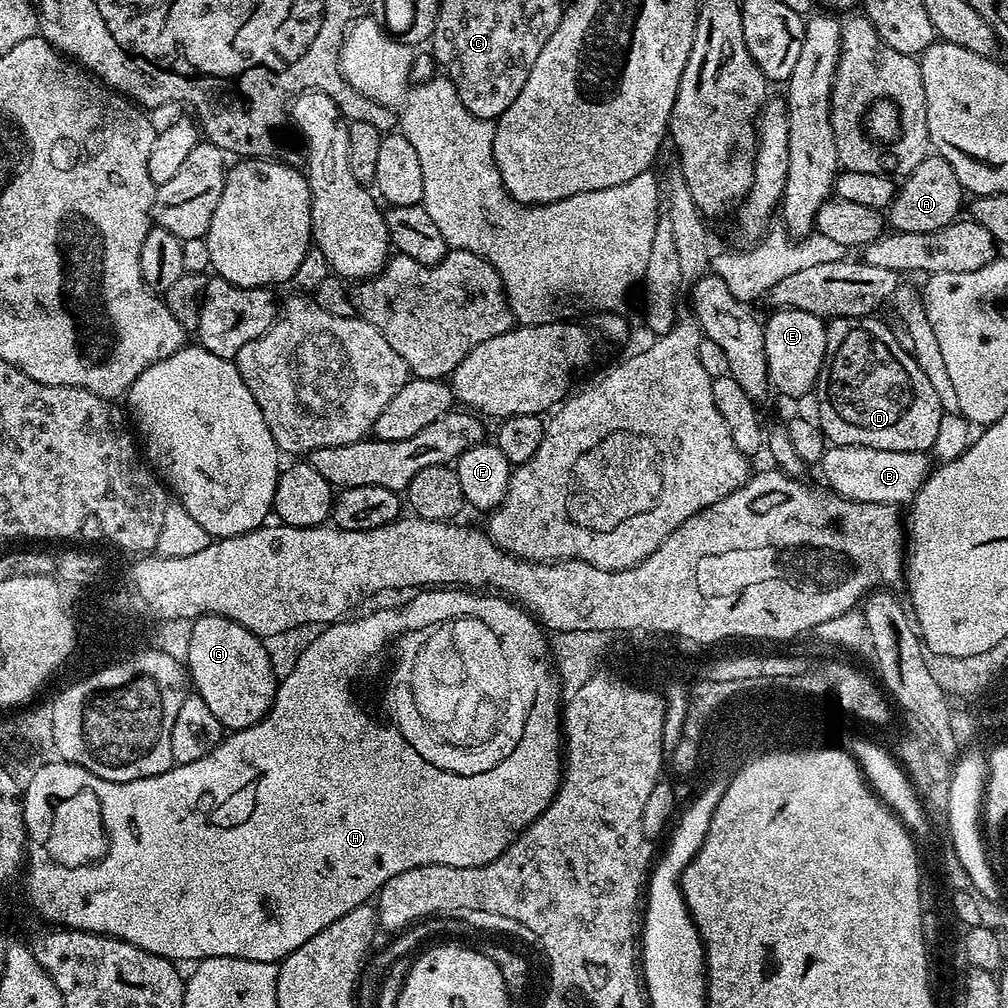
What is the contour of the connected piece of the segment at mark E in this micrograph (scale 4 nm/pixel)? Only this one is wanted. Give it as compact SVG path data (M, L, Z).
M781 308L763 321L764 349L768 363L768 383L784 396L804 396L813 391L824 365L826 324L823 319L805 310Z

